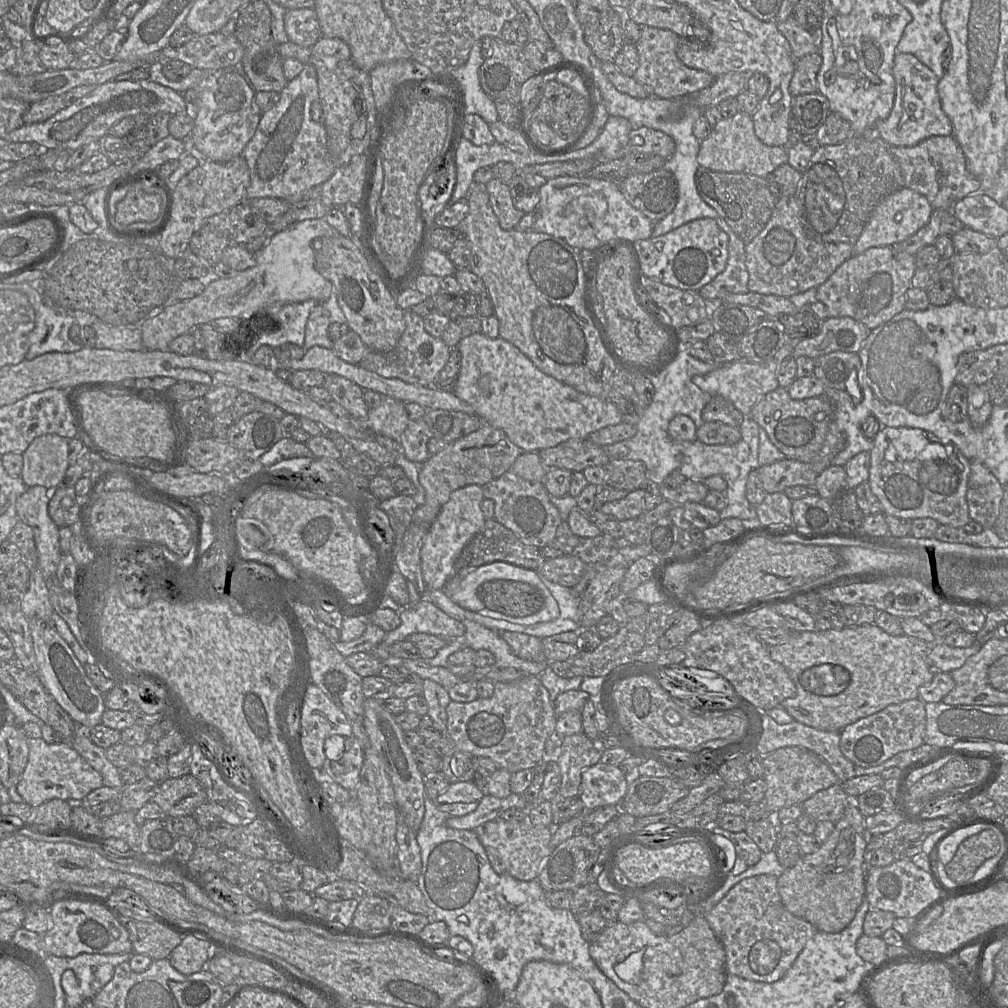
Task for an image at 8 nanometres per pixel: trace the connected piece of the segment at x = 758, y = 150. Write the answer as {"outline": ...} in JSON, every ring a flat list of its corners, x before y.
{"outline":[[737,112,733,117,718,122,711,134,701,141,697,161,700,166,715,172,747,173,766,178,780,165,788,162,788,151,786,147,762,143,755,134,752,117]]}

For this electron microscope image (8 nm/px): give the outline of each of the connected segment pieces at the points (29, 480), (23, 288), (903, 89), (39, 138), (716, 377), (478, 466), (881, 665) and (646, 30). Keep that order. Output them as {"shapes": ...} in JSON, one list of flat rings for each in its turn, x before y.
{"shapes":[[[57,434,36,437,22,453,20,477,27,487,40,485,55,489,69,467,69,439]],[[29,282,4,284,4,289,25,294,35,312,35,326,29,335,29,349,25,359,31,360,48,352,75,352,81,345,73,342,68,332,76,323,71,316,61,315,44,303,40,293]],[[896,53,892,67,894,105,890,115,877,122,874,132,890,146,915,146,932,136,950,136,953,125,941,106,936,74,910,53]],[[112,80,97,85,86,96,68,104,49,119,33,124,23,124,11,131,7,140,12,142,30,142,39,150,74,151,94,140,100,140,109,129,126,117,137,114,152,116,157,113,175,115,190,112,188,103,181,93,147,80]],[[773,358,764,363,756,363,744,359,719,366,705,375,696,375,692,382,702,391,712,396,722,396,731,401,744,415,750,416,752,408,769,392,780,387,777,377,779,362]],[[482,425,478,430,446,444,441,451,429,455,421,465,419,483,425,491,425,502,416,507,412,523,430,526,453,491,466,485,482,486,499,478,511,469,522,452,501,429,490,425]],[[873,623,860,625,858,627,845,626,843,629,831,629,826,631,815,630,809,632,792,632,787,641,769,647,769,654,774,661,782,664,786,668,796,687,794,697,783,700,780,705,794,718,795,721,823,731,841,732,846,726,855,723,864,717,880,712,889,705,899,704,907,700,918,698,919,688,930,683,935,674,928,661,930,648,930,644,916,637,908,635,891,636]],[[642,26,641,38,636,47,639,57,639,68,634,74,635,80,643,85,650,96,674,99,699,92,709,87,715,77,708,72,691,69,677,57,676,49,680,37,670,30]]]}

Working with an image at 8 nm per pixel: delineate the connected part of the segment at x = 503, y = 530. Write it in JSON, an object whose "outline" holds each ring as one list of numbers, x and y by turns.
{"outline":[[485,519,482,529,465,545,459,554,455,562,455,573,457,571,469,571,481,565,497,561,506,562,540,573,545,560,541,549,524,543,511,530,499,522]]}

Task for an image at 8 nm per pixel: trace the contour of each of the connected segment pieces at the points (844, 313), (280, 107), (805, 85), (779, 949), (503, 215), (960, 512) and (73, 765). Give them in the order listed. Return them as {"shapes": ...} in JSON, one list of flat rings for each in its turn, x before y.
{"shapes":[[[893,246,872,247,846,260,823,284,818,286,817,300,827,307,829,317,851,317,857,320,856,313,869,281,879,273,889,274,892,280,890,303,878,313,863,319,863,321,859,320,869,330,873,330,906,309,906,292,911,287,916,270,916,257,914,255,896,251]],[[305,64,300,74,279,93,278,102,261,113,257,129,241,154,250,175,244,201,278,198,298,203,303,194,332,176,335,166,328,151,324,124,314,122,310,115,310,107,318,99,316,69]],[[820,53,796,59,795,71,789,84,789,92,793,97,818,92,817,74,821,65]],[[768,874,745,878,705,916,724,947,726,976,733,974,752,981,776,982,787,973,808,940,821,932,786,909,777,883,778,878]],[[494,177,486,184,486,187,490,203,501,228,504,230,517,228,526,213,514,206,508,184]],[[882,427,870,452,871,465,868,483,881,502,884,515,904,519,933,518,939,524,962,528,970,520,967,488,970,460,953,443,942,443,921,429]],[[42,738,29,739,28,762,16,785,24,802,32,807,52,800,84,800,94,789,104,786,101,774,96,771,70,744,62,741,48,744]]]}

